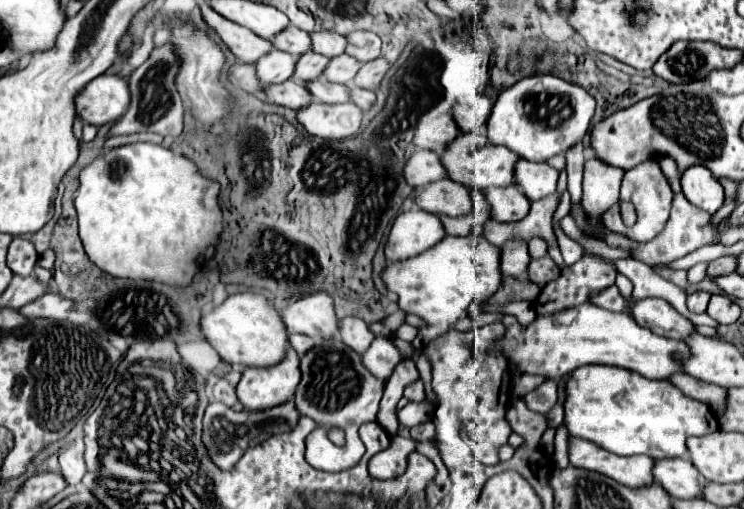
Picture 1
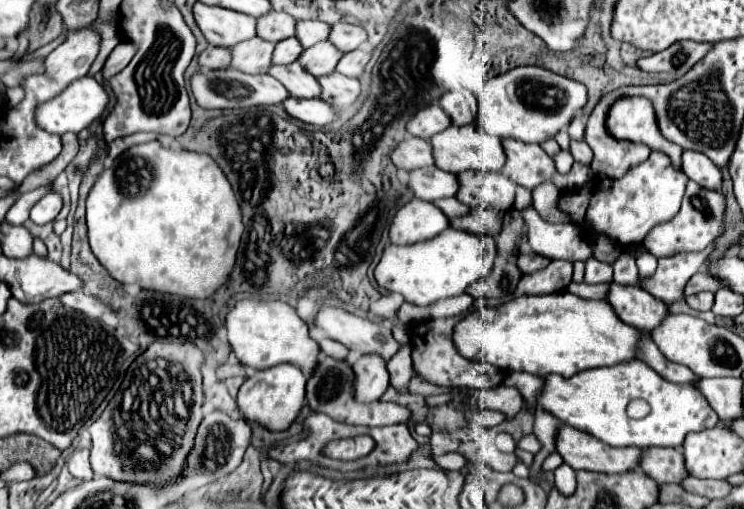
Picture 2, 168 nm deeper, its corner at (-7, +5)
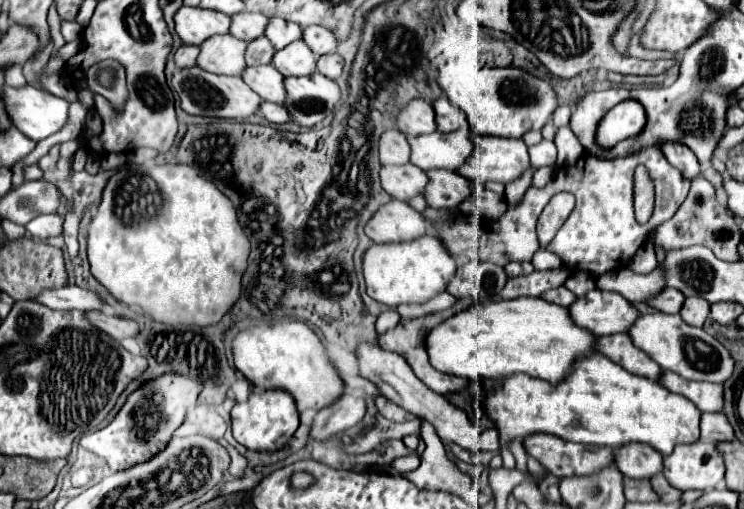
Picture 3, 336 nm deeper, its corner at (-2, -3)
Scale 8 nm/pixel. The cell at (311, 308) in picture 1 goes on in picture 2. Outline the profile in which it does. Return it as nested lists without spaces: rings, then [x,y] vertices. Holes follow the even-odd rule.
[[[324,301],[316,313],[314,325],[330,339],[346,345],[352,355],[378,353],[388,361],[398,351],[398,341],[392,337],[390,325],[384,327],[380,323],[362,319],[342,307],[330,305],[328,301]]]

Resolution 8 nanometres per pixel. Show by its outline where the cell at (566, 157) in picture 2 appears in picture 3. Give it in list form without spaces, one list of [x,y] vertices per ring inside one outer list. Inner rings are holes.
[[[541,141],[537,145],[529,147],[529,157],[531,157],[531,165],[543,167],[543,165],[555,165],[557,163],[557,153],[555,153],[555,143],[553,141]]]

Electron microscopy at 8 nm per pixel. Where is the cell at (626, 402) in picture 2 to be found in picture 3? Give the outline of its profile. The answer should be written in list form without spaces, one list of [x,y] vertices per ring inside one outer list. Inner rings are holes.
[[[589,353],[577,359],[571,373],[557,385],[523,373],[507,375],[507,379],[501,379],[499,387],[487,393],[483,411],[499,433],[499,453],[505,469],[516,467],[509,443],[531,433],[549,433],[565,441],[613,449],[629,441],[641,441],[655,447],[661,455],[669,455],[675,445],[695,443],[699,439],[701,419],[699,409],[685,397],[667,391],[657,381],[627,373],[601,353]]]

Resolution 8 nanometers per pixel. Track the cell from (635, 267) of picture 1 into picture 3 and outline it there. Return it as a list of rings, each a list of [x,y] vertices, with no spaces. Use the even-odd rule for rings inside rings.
[[[647,241],[639,249],[639,253],[635,253],[635,257],[631,259],[629,267],[635,273],[651,273],[657,267],[657,257],[655,257],[655,249],[653,249],[653,243],[651,241]]]

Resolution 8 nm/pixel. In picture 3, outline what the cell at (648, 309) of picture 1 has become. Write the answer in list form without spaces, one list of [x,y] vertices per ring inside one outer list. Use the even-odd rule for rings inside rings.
[[[593,289],[585,297],[575,299],[575,303],[569,305],[569,315],[577,327],[583,327],[597,337],[625,333],[639,317],[637,309],[619,293],[601,289]]]

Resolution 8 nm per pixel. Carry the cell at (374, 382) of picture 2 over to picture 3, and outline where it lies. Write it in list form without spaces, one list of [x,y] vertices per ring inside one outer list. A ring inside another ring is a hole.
[[[343,395],[339,401],[321,409],[313,417],[309,437],[315,441],[329,441],[335,435],[341,435],[347,429],[361,423],[363,415],[365,415],[365,401]]]

